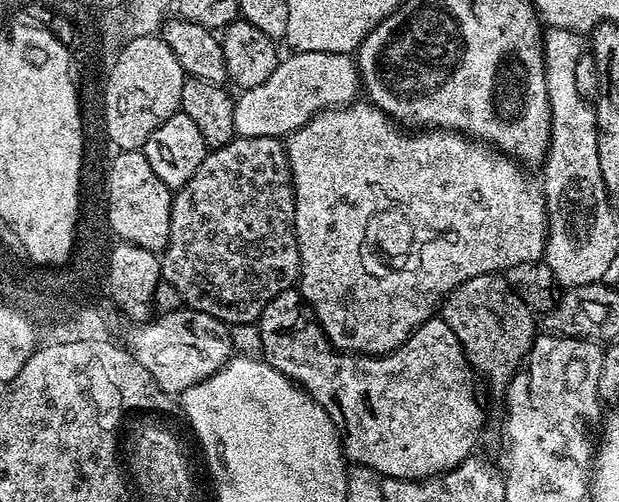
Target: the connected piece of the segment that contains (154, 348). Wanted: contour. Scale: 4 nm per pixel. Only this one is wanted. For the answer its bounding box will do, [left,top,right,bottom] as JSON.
[129,306,232,394]

